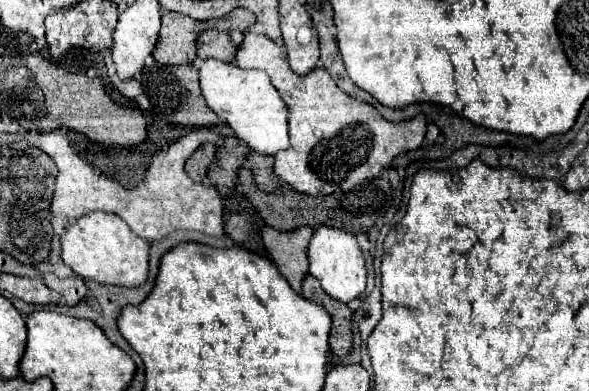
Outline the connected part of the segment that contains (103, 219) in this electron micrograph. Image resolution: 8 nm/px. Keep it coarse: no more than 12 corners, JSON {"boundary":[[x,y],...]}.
{"boundary":[[119,216],[65,228],[61,258],[99,284],[141,286],[149,244]]}

